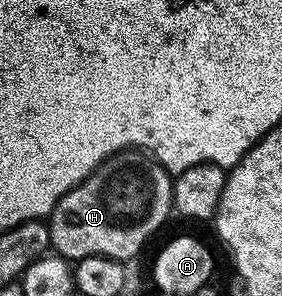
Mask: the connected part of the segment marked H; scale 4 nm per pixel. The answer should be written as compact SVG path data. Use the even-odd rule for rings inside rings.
M123 152L103 162L79 186L69 190L48 219L53 253L77 264L88 257L106 257L130 264L130 261L157 236L162 225L175 213L175 179L169 170L142 152Z

